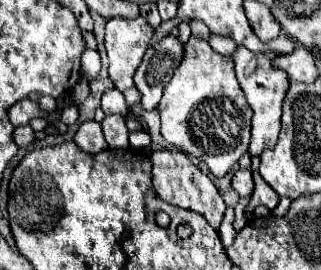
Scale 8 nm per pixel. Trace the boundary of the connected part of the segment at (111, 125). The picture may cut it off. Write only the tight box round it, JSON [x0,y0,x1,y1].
[102,115,128,149]

